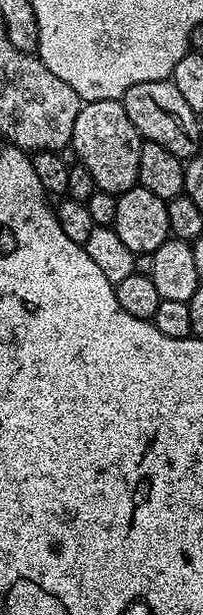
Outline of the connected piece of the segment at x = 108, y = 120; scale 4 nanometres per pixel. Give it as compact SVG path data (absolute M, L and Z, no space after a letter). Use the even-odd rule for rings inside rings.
M89 101L81 104L78 111L78 119L74 119L74 131L72 132L71 152L76 152L75 160L84 165L91 178L101 193L119 195L132 189L138 184L138 155L142 138L140 132L130 123L130 115L126 115L123 104L120 101Z

